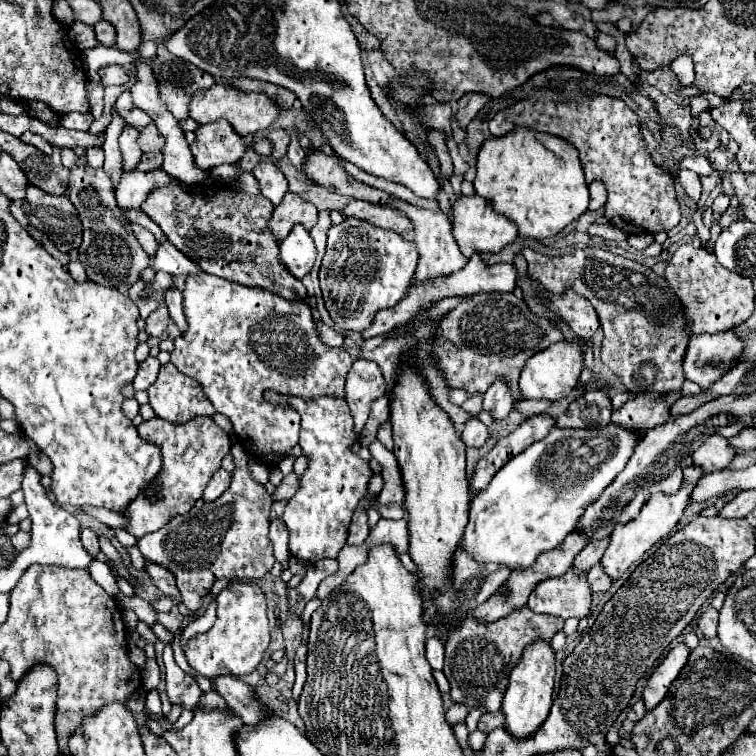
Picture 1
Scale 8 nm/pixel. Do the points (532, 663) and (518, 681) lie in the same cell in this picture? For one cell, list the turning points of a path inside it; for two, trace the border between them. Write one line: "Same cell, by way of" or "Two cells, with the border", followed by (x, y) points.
Same cell, by way of (527, 673)

